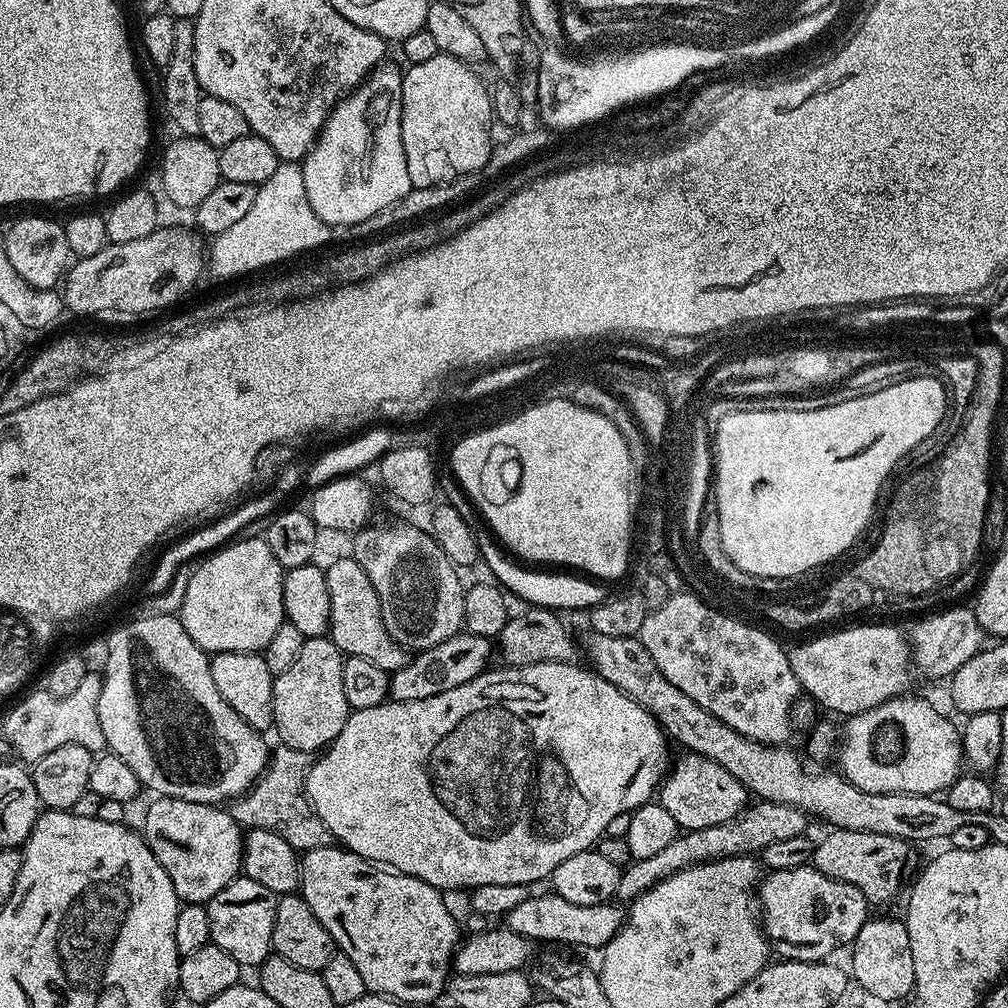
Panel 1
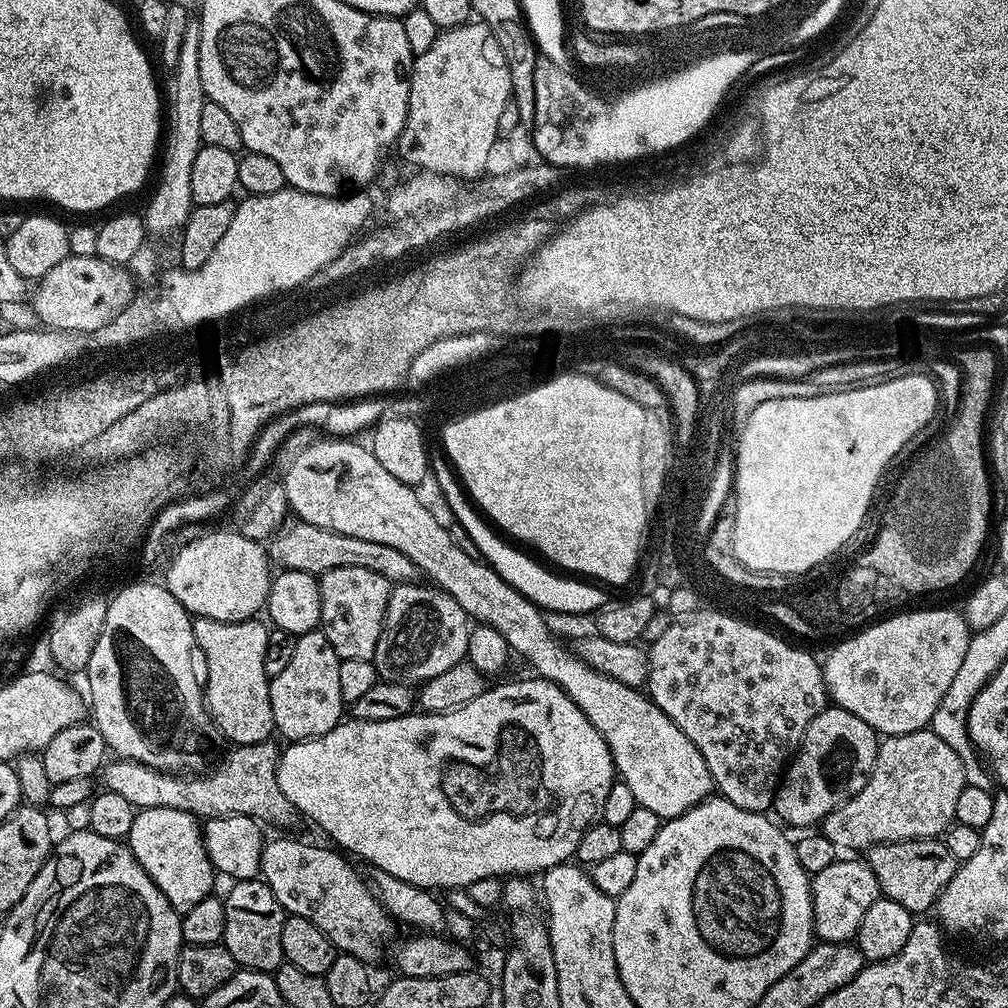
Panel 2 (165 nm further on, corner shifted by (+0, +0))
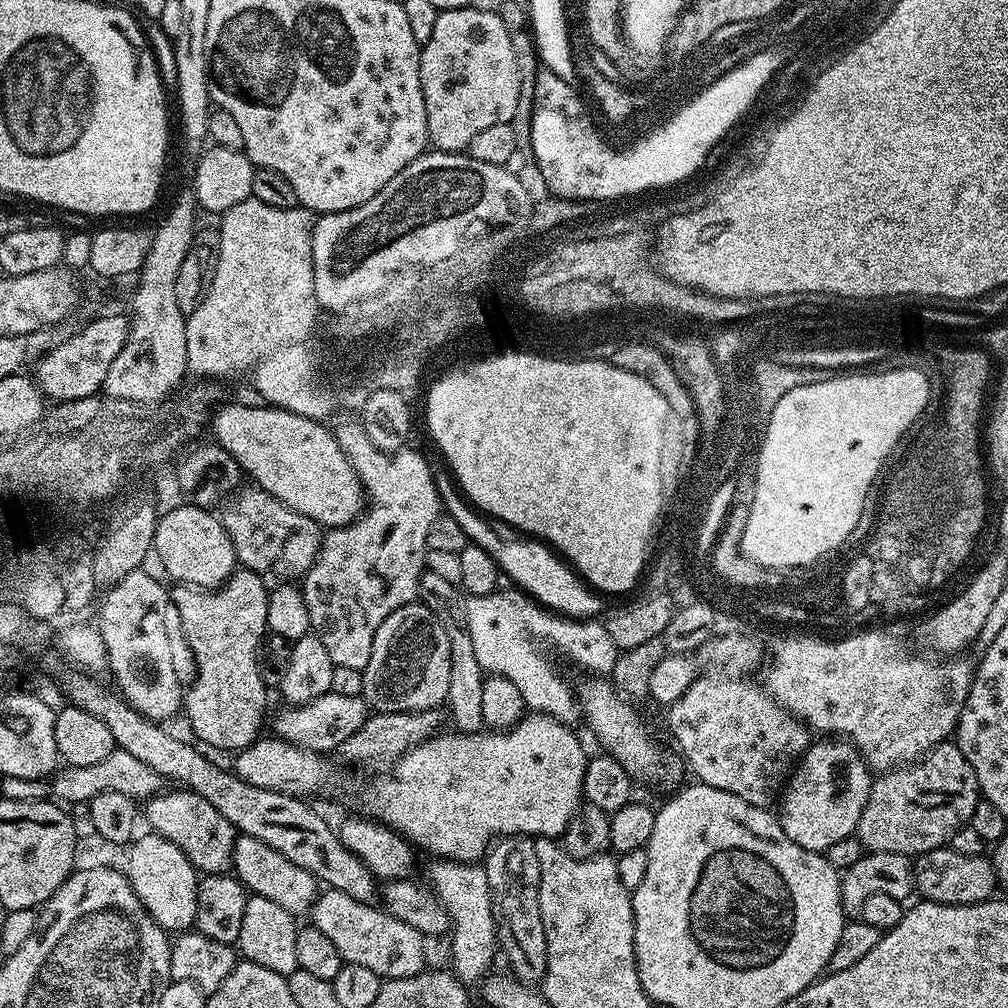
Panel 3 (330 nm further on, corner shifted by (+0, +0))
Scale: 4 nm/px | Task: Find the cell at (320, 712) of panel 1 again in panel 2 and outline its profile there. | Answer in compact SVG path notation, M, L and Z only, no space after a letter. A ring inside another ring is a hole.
M317 630L296 637L290 663L282 674L271 677L268 686L272 723L275 731L285 736L285 741L313 740L342 723L346 705L338 678L340 662L340 656L334 646L330 646L330 638L326 638L324 632Z

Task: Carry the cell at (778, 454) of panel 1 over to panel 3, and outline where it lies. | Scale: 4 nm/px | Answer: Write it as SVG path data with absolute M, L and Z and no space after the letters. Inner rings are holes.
M889 367L888 372L876 371L880 370L829 375L822 382L790 390L774 406L762 431L760 456L754 465L754 502L740 543L749 560L762 558L764 564L804 564L826 548L832 548L836 540L843 538L844 531L857 524L859 500L864 500L864 488L868 488L880 456L892 448L892 440L904 432L904 424L920 412L930 386L930 382L924 384L928 376L920 370Z

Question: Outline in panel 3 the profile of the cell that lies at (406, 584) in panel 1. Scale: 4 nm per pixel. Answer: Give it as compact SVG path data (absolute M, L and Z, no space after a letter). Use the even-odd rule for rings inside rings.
M413 602L394 610L382 626L378 626L378 634L374 634L374 646L370 650L370 662L362 670L362 695L372 712L425 712L431 708L440 708L447 701L450 690L450 638L446 638L446 630L441 626L437 616L423 602Z

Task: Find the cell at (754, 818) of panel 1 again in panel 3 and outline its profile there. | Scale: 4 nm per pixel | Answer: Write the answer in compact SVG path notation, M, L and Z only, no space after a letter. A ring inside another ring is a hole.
M937 744L923 758L907 766L893 768L873 779L870 798L866 798L866 806L862 810L862 818L858 818L854 835L869 852L902 854L912 858L919 853L945 847L953 834L971 821L974 806L980 799L982 797L978 778L975 777L973 766L970 766L958 744Z

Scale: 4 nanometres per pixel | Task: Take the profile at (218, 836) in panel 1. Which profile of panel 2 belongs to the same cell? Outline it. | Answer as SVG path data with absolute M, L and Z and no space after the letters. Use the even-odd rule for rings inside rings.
M141 808L126 837L134 858L150 874L150 878L166 894L170 906L181 914L194 910L202 898L213 895L212 883L218 880L204 845L202 824L191 812L169 808Z

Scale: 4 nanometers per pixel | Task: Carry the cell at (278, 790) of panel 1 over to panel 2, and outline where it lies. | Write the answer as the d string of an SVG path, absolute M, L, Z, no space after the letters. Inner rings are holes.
M266 739L257 744L233 747L233 752L217 766L216 772L208 772L205 776L160 772L142 762L116 758L113 764L108 762L103 765L103 787L114 794L122 794L122 798L126 798L126 802L138 810L169 808L191 812L197 818L251 816L265 825L268 823L276 828L292 828L296 823L301 823L302 817L278 786L276 763L280 761L280 752L272 743L271 739Z

